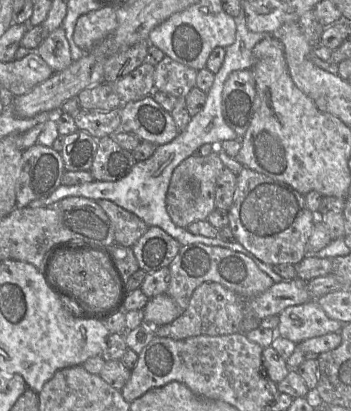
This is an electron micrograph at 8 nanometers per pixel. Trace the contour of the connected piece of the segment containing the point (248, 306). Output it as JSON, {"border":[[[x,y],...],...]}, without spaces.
{"border":[[[301,279],[284,280],[275,283],[268,290],[253,299],[245,299],[223,285],[205,282],[193,292],[188,308],[174,321],[156,328],[156,337],[167,337],[182,340],[193,336],[221,336],[241,332],[244,318],[264,319],[279,315],[290,306],[306,303],[311,300],[307,281]]]}

